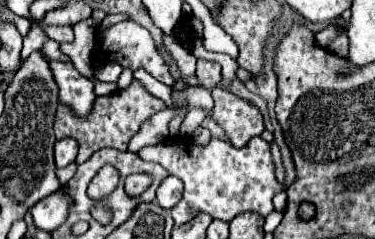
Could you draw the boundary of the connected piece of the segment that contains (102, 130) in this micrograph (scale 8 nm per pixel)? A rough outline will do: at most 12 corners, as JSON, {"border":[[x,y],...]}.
{"border":[[135,79],[97,97],[91,117],[59,105],[57,139],[75,137],[77,163],[103,147],[127,149],[167,105]]}

